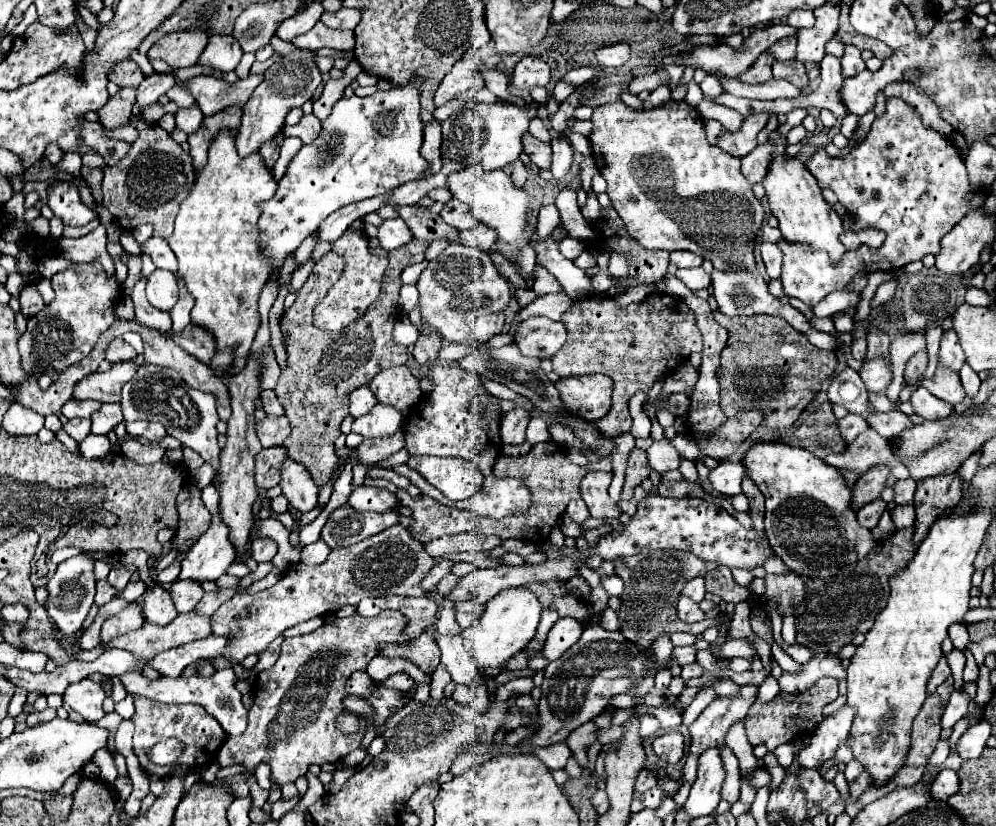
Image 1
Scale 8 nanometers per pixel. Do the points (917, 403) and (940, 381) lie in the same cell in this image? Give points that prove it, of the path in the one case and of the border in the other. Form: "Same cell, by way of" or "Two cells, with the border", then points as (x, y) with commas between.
Two cells, with the border (921, 386), (925, 387), (930, 393), (932, 393), (933, 396), (936, 396), (938, 397), (938, 399), (946, 401), (946, 403), (952, 404), (954, 406)

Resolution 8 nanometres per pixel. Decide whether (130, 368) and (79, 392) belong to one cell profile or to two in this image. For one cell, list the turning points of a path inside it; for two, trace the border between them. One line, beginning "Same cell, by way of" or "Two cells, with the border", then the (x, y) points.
Same cell, by way of (104, 381)

